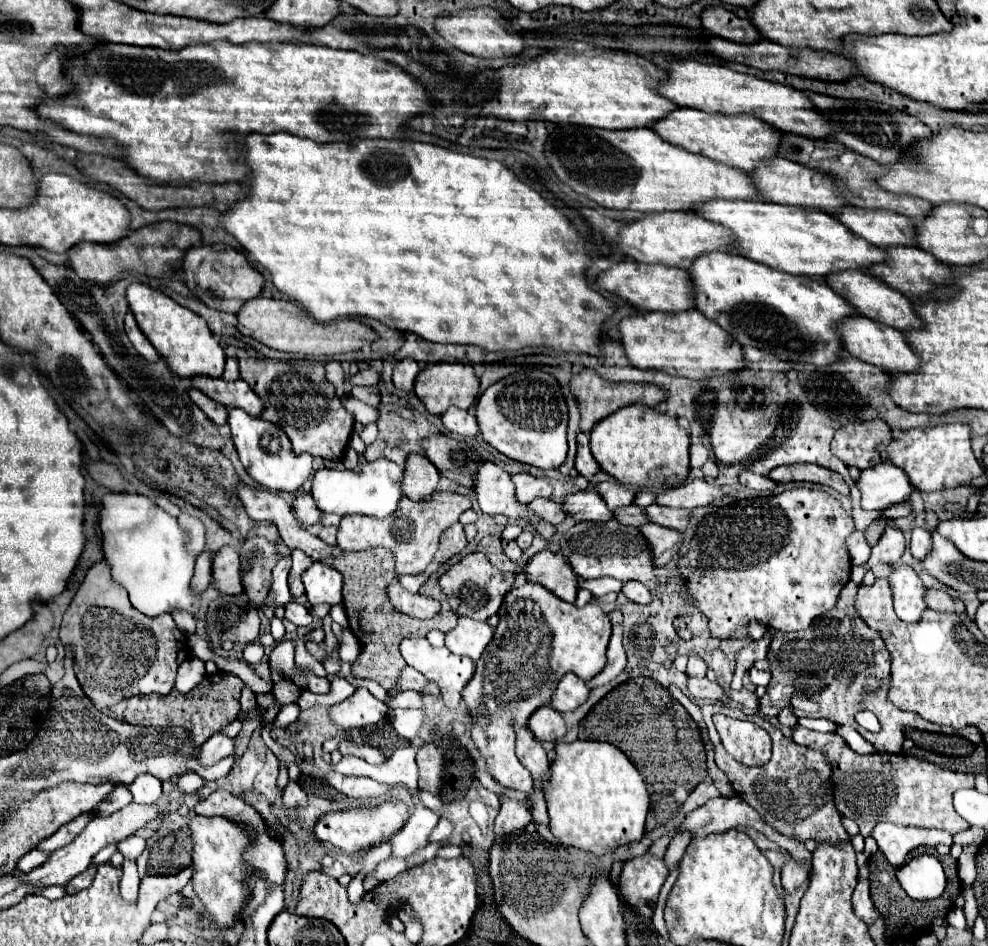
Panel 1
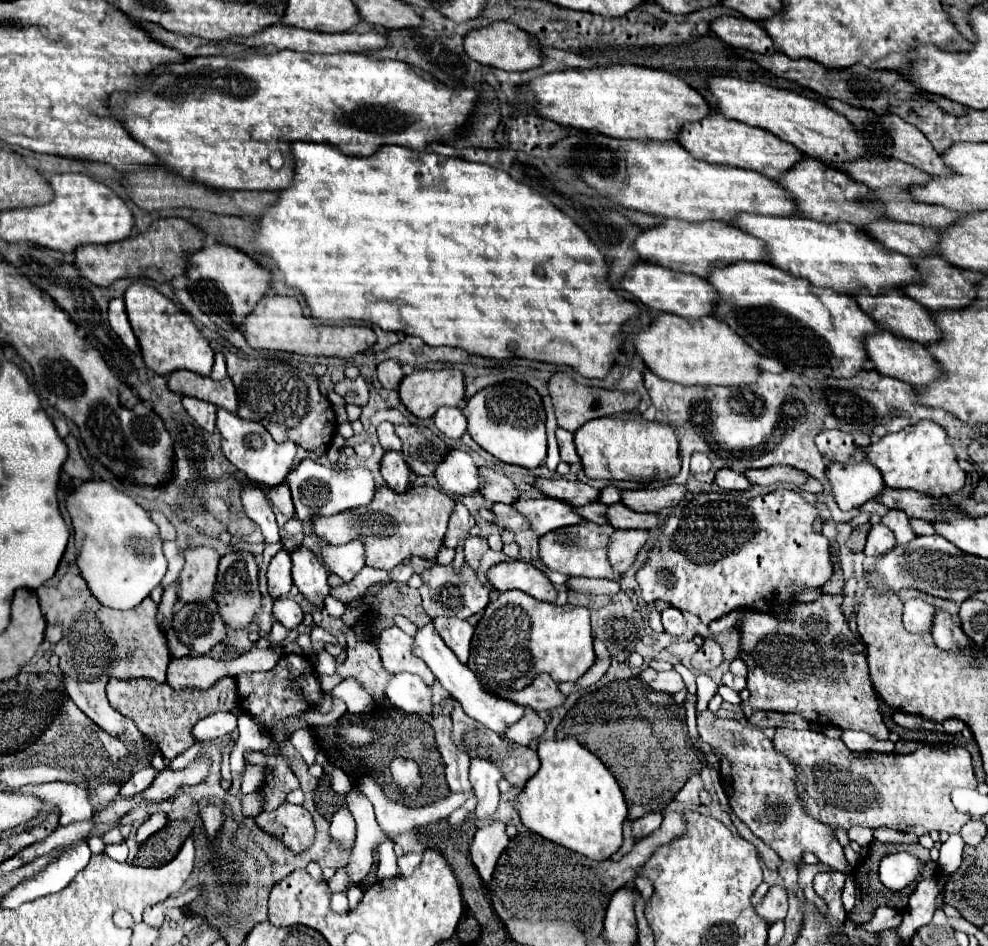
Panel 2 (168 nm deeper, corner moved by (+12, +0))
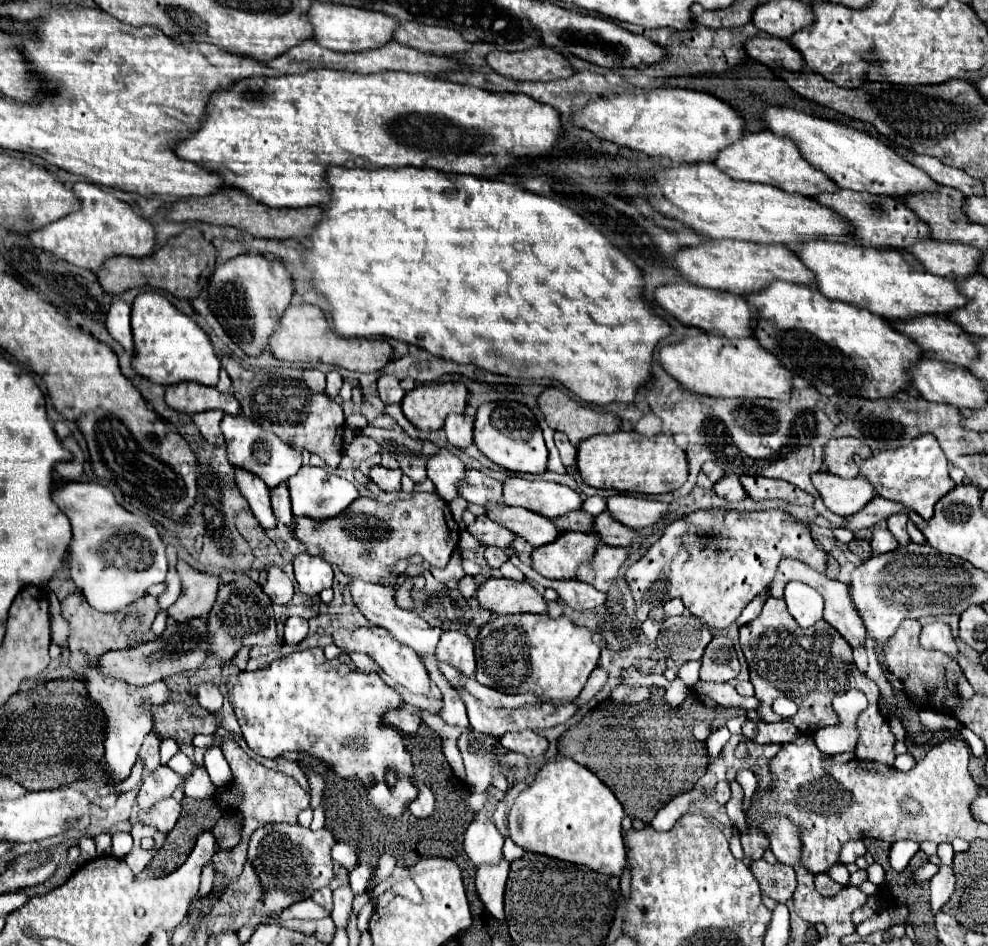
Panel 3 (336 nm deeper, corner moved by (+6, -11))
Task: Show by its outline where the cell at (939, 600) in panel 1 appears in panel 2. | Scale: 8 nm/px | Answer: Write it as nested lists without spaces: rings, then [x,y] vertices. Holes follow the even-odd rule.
[[[937,610],[935,614],[933,640],[941,650],[947,650],[947,652],[963,652],[971,646],[971,640],[963,634],[961,626],[955,624],[953,618],[943,610]]]

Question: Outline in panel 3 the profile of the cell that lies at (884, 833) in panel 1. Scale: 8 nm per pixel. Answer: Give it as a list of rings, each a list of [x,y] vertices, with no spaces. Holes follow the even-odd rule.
[[[849,841],[841,849],[841,863],[853,863],[857,857],[863,857],[867,853],[867,847],[863,841]]]

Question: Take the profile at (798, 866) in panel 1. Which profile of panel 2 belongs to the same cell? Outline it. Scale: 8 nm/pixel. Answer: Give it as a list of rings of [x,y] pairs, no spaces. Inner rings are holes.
[[[779,886],[769,888],[767,896],[765,896],[763,902],[757,906],[757,910],[759,910],[759,916],[761,916],[769,926],[775,924],[775,922],[779,922],[779,920],[783,920],[785,914],[787,914],[787,892],[785,892],[783,888],[779,888]]]

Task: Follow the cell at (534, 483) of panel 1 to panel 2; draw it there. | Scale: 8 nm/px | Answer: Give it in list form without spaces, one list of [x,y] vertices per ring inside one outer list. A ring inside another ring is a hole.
[[[479,468],[481,476],[483,476],[483,488],[479,490],[479,494],[489,500],[489,502],[503,502],[503,504],[511,504],[513,500],[519,498],[519,490],[517,486],[503,476],[501,472],[495,472],[491,468]]]

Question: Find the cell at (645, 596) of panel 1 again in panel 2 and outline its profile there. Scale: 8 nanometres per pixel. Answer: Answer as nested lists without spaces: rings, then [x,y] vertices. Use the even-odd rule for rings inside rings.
[[[567,578],[567,588],[585,596],[597,596],[597,594],[611,596],[621,590],[615,580],[599,580],[599,578]]]

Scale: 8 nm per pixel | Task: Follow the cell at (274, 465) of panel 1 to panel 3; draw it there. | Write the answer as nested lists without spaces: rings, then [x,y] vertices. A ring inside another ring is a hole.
[[[225,415],[221,421],[221,431],[227,441],[229,463],[237,469],[245,469],[245,471],[257,475],[259,479],[265,481],[265,485],[269,489],[285,483],[301,467],[301,451],[299,449],[293,449],[291,445],[283,443],[277,435],[263,431],[261,427],[255,427],[255,423],[251,419],[245,419],[243,415],[237,415],[237,417]],[[261,461],[265,461],[265,463],[261,463]]]

